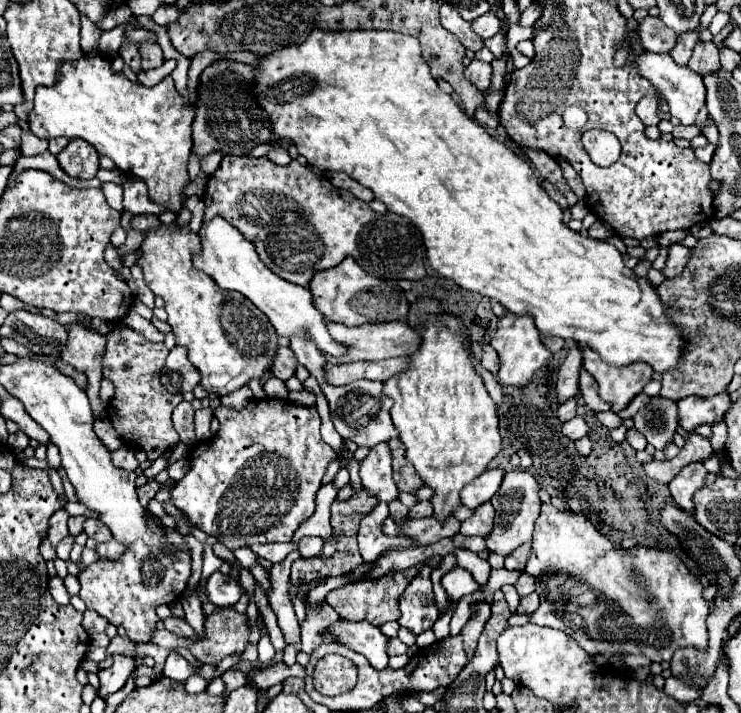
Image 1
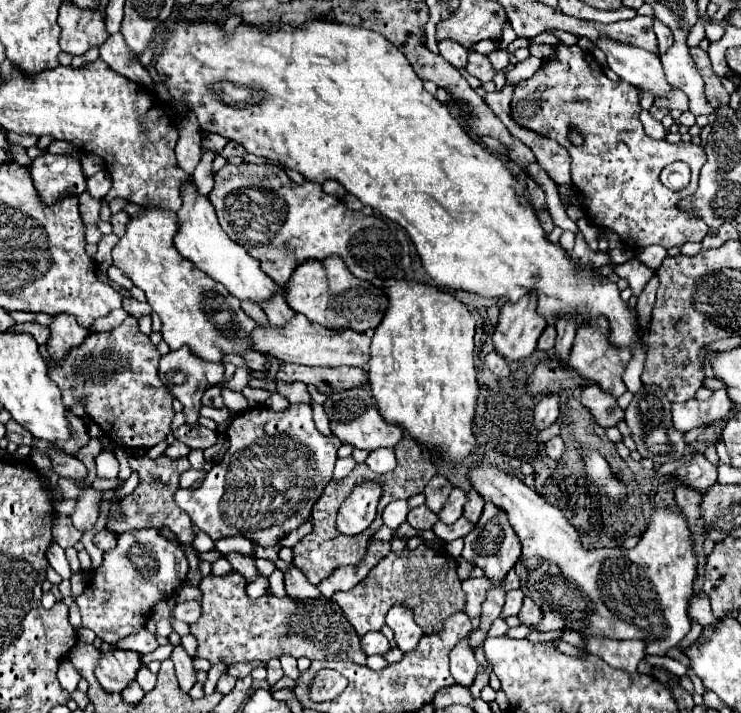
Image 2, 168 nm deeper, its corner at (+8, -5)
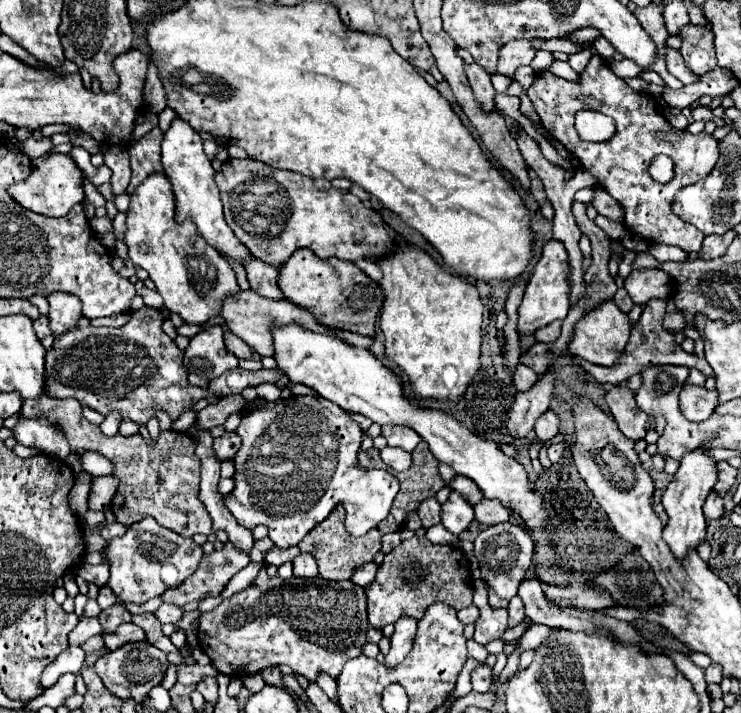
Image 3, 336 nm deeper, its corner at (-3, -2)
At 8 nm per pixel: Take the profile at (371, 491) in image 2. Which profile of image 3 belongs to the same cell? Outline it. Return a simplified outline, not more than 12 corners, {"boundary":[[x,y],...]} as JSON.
{"boundary":[[322,396],[248,410],[224,506],[296,546],[336,504],[364,536],[396,476]]}

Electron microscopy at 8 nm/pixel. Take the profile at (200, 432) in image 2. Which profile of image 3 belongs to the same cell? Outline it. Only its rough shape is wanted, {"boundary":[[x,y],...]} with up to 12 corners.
{"boundary":[[224,432],[214,440],[220,460],[234,458],[240,448],[236,432]]}

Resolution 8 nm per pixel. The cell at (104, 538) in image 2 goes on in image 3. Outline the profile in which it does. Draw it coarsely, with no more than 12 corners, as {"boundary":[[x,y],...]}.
{"boundary":[[124,524],[106,526],[100,536],[110,542],[126,534]]}

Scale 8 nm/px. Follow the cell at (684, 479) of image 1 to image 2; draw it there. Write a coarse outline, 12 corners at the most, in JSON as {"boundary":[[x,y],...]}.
{"boundary":[[675,489],[675,505],[691,521],[701,517],[701,493]]}

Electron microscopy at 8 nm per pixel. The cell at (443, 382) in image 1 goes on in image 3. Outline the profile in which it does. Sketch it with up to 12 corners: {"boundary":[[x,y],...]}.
{"boundary":[[414,246],[378,260],[384,356],[464,400],[482,300]]}

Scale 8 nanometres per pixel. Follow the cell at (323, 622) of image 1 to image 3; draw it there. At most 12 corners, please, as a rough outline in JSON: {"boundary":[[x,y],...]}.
{"boundary":[[312,554],[294,558],[296,578],[316,578],[318,564]]}

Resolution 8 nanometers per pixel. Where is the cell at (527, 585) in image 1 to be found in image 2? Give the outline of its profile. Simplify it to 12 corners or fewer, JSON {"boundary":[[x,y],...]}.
{"boundary":[[507,591],[501,619],[517,615],[523,591]]}

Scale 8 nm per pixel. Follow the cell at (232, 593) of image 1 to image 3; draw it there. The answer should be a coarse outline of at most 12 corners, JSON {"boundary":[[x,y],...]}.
{"boundary":[[162,604],[154,614],[162,624],[178,624],[184,610]]}

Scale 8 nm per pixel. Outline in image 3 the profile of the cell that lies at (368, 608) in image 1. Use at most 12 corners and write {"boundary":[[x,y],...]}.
{"boundary":[[414,536],[366,586],[374,628],[472,604],[470,560]]}

